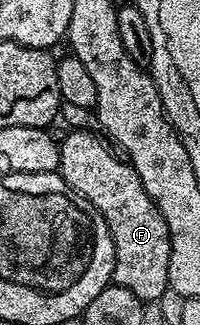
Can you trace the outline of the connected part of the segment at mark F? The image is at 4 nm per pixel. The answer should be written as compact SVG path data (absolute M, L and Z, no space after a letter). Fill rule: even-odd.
M70 130L66 137L60 140L60 166L58 172L72 186L72 190L79 192L108 222L108 230L112 234L112 242L116 246L116 262L114 263L113 283L124 286L124 290L132 290L136 298L144 302L161 301L162 295L167 295L170 283L168 282L168 258L170 257L170 231L154 204L153 198L144 190L136 170L121 155L113 156L106 149L107 141L94 132L80 132Z

